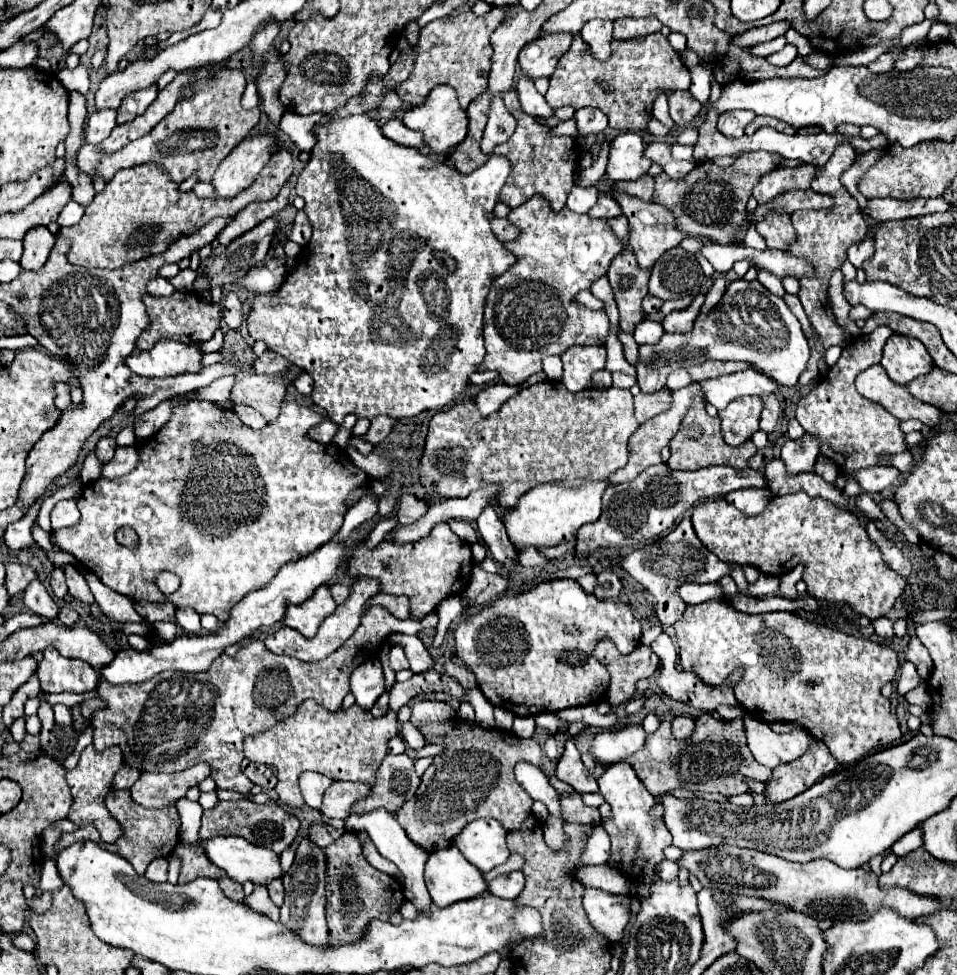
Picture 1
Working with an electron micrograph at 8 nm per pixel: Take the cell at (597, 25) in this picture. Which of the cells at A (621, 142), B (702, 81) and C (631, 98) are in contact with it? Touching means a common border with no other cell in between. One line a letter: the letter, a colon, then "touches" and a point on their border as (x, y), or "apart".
A: apart
B: apart
C: touches (592, 51)

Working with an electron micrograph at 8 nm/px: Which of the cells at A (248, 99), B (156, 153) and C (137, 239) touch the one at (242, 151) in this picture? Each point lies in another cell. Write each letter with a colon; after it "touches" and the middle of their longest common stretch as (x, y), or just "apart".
A: apart
B: touches (229, 154)
C: touches (248, 185)

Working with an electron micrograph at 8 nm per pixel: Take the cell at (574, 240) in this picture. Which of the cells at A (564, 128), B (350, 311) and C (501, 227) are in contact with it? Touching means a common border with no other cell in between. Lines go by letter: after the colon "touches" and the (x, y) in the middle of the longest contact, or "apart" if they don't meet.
A: apart
B: touches (485, 300)
C: touches (516, 227)

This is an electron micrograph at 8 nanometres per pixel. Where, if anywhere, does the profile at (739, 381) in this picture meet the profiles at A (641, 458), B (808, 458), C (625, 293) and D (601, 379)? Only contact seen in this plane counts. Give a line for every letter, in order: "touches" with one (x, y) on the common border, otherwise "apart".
A: touches (704, 392)
B: apart
C: apart
D: apart

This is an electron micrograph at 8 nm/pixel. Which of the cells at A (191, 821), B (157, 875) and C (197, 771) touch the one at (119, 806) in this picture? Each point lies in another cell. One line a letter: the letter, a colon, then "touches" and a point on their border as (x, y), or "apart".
A: touches (180, 822)
B: touches (151, 862)
C: touches (144, 805)

